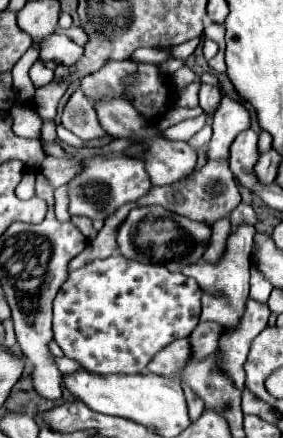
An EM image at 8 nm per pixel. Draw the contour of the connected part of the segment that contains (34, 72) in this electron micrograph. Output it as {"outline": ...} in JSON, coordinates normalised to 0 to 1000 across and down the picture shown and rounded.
{"outline":[[[131,137],[131,142],[110,151],[110,160],[102,160],[102,178],[117,183],[124,201],[173,192],[173,183],[187,183],[187,174],[194,174],[187,160],[166,160],[145,137]]]}

